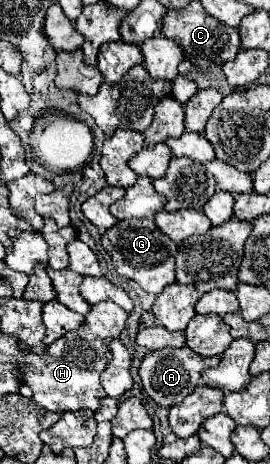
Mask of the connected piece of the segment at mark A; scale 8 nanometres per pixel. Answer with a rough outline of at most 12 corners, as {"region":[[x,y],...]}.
{"region":[[190,347],[144,357],[144,391],[162,407],[180,403],[220,357]]}

